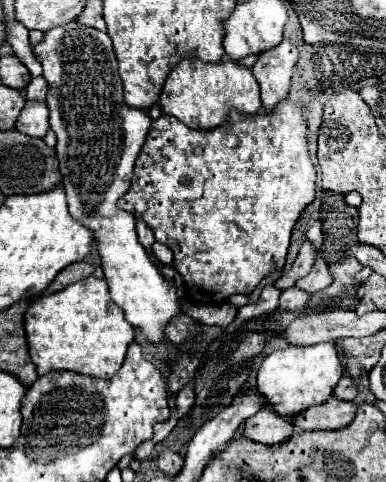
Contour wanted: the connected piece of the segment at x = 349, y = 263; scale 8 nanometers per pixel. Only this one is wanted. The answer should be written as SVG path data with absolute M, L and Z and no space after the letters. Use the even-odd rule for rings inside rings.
M344 258L338 260L334 264L330 264L330 274L334 278L334 282L320 290L318 294L314 294L308 302L310 308L318 308L324 306L324 298L334 300L330 306L332 308L356 308L358 298L358 282L356 282L356 274L362 270L362 264L356 258Z

